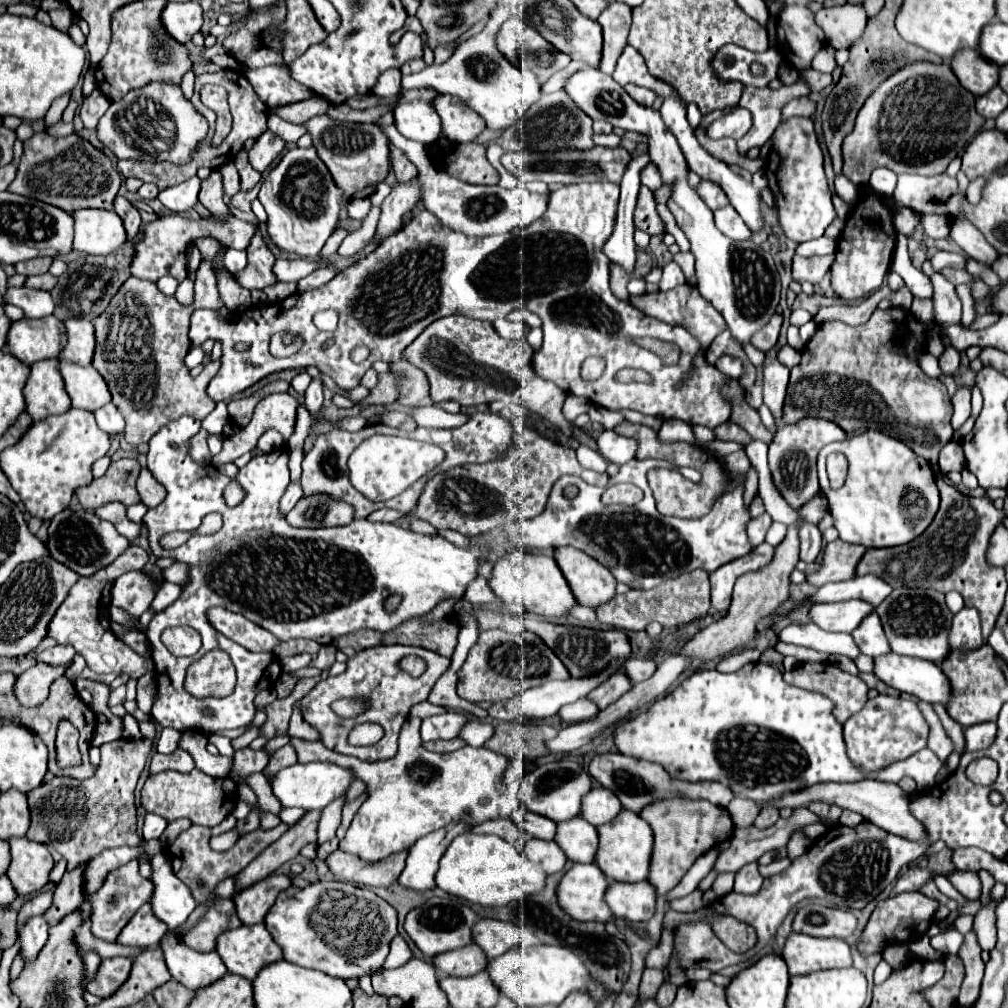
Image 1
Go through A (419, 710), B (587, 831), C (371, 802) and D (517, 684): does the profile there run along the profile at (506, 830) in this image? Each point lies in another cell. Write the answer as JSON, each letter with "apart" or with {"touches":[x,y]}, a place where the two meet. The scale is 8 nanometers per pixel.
{"A":"apart","B":"apart","C":{"touches":[485,820]},"D":"apart"}

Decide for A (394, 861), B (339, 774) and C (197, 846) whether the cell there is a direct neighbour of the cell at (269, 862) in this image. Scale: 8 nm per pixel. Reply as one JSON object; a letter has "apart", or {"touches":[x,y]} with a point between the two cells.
{"A":"apart","B":{"touches":[313,809]},"C":{"touches":[260,853]}}

